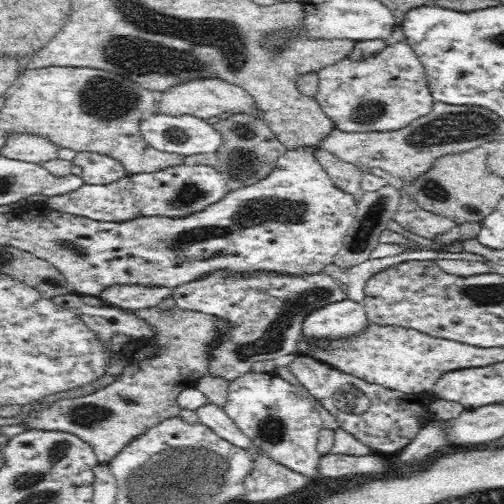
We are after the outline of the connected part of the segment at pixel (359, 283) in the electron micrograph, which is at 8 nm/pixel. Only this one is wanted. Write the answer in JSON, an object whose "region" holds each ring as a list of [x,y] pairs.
{"region":[[[423,248],[422,250],[414,250],[414,252],[404,251],[396,254],[396,256],[390,256],[390,258],[370,258],[370,260],[366,260],[366,262],[362,262],[362,264],[357,264],[345,270],[341,270],[338,266],[331,263],[324,267],[323,272],[330,275],[339,283],[345,283],[347,285],[347,298],[354,300],[354,302],[361,303],[366,295],[364,292],[365,284],[373,274],[408,260],[436,259],[478,260],[482,263],[490,261],[488,258],[484,258],[484,256],[470,254],[470,252],[466,252],[466,250],[450,252],[447,250],[438,251]]]}

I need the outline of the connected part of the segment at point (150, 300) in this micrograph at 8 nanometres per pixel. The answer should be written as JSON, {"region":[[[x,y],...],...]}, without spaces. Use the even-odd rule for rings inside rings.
{"region":[[[130,283],[108,285],[97,294],[97,297],[108,306],[134,311],[157,306],[172,294],[173,289],[167,286]]]}

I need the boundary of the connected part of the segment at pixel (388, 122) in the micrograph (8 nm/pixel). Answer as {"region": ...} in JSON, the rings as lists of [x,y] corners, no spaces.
{"region":[[[406,41],[386,45],[381,51],[359,59],[343,58],[318,71],[317,75],[318,92],[314,100],[342,131],[399,129],[430,112],[435,101],[427,87],[423,64]]]}

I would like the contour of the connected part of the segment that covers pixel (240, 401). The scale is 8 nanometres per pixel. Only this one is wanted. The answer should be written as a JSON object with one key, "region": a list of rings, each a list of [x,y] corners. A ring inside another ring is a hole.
{"region":[[[250,371],[229,383],[227,393],[225,405],[222,407],[223,411],[234,421],[244,436],[250,439],[251,444],[258,451],[294,472],[306,473],[310,479],[320,478],[315,468],[321,455],[317,452],[317,442],[318,432],[322,428],[322,417],[306,396],[304,387],[294,386],[278,374]]]}

